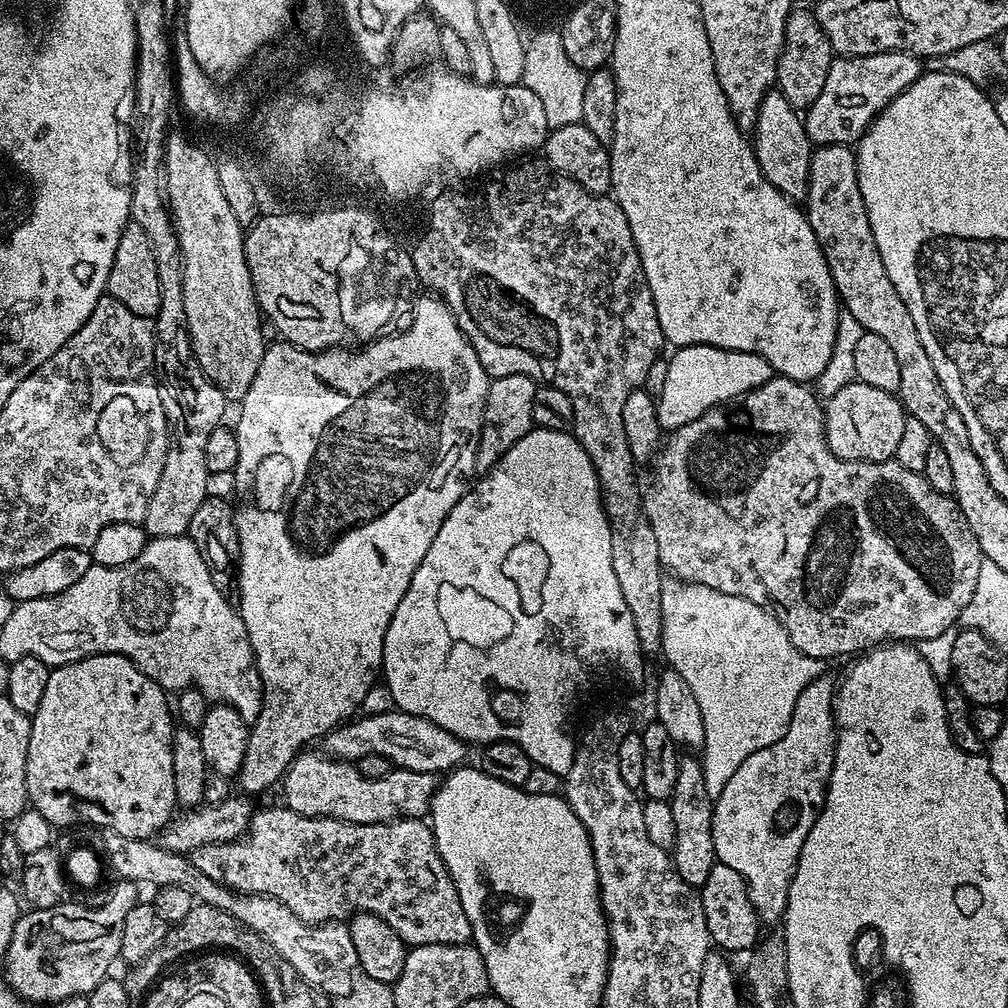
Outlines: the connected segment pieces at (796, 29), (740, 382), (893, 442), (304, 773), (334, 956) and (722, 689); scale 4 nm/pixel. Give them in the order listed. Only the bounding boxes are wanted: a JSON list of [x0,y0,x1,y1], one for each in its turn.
[[775,7,834,110],[656,344,774,430],[823,382,906,462],[282,750,438,824],[150,847,360,998],[662,578,826,801]]

